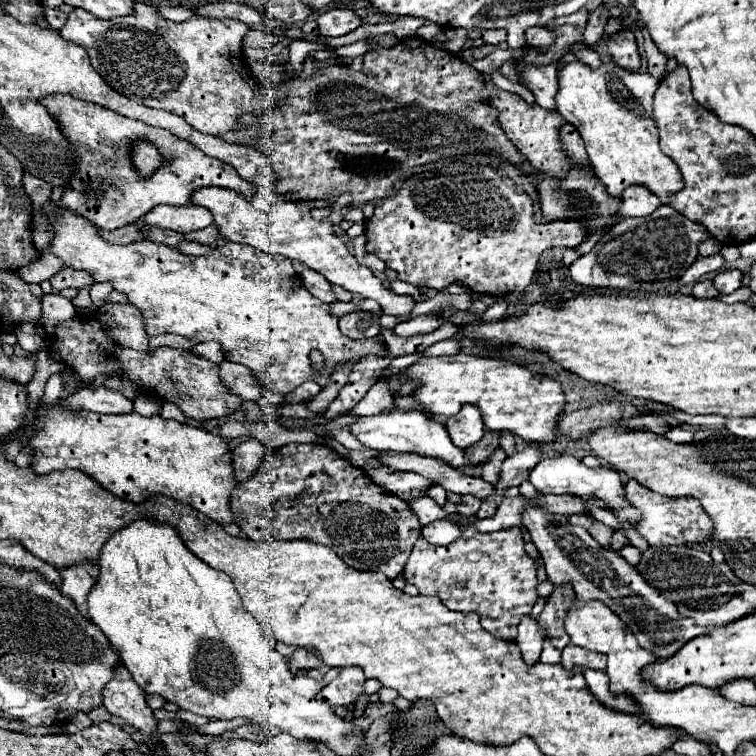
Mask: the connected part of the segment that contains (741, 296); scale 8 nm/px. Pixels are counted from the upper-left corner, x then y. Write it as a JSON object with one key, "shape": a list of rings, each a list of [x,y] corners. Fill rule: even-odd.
{"shape":[[[741,286],[736,290],[736,293],[730,293],[730,295],[722,295],[718,297],[720,301],[724,303],[738,303],[738,302],[747,302],[750,301],[753,292],[750,290],[750,287]]]}

